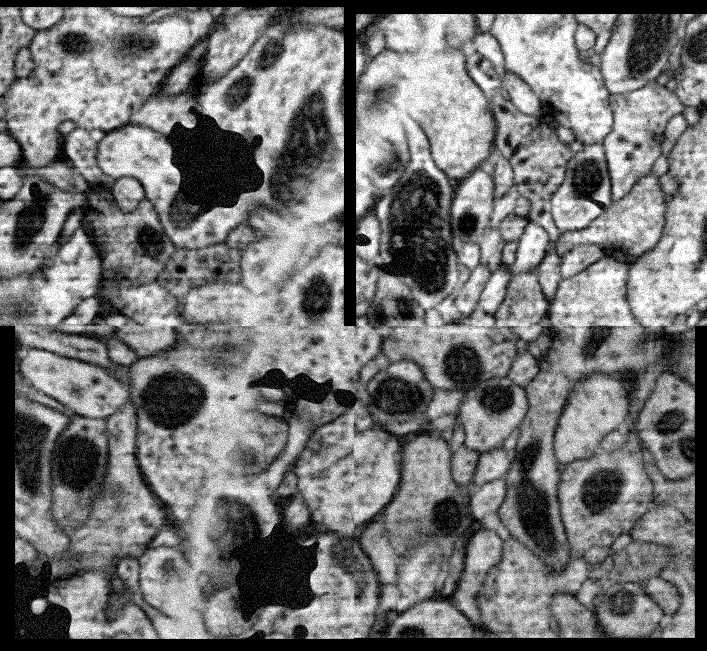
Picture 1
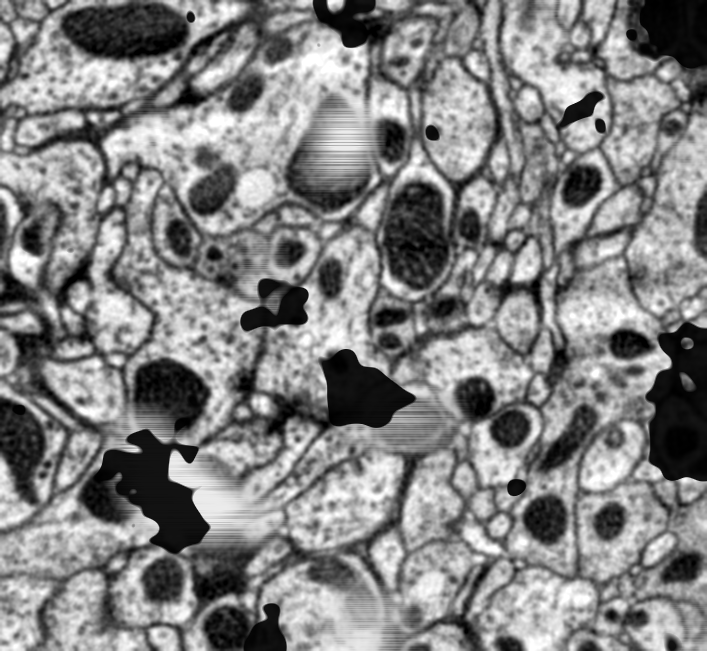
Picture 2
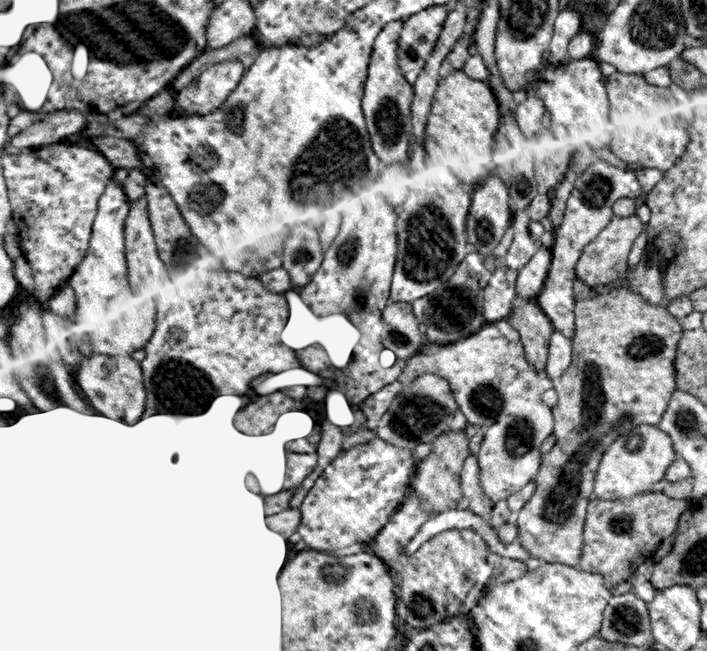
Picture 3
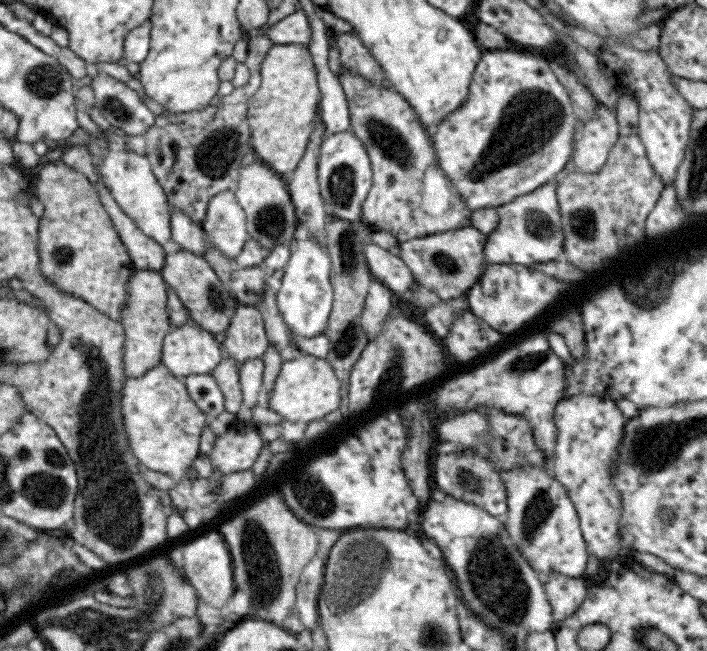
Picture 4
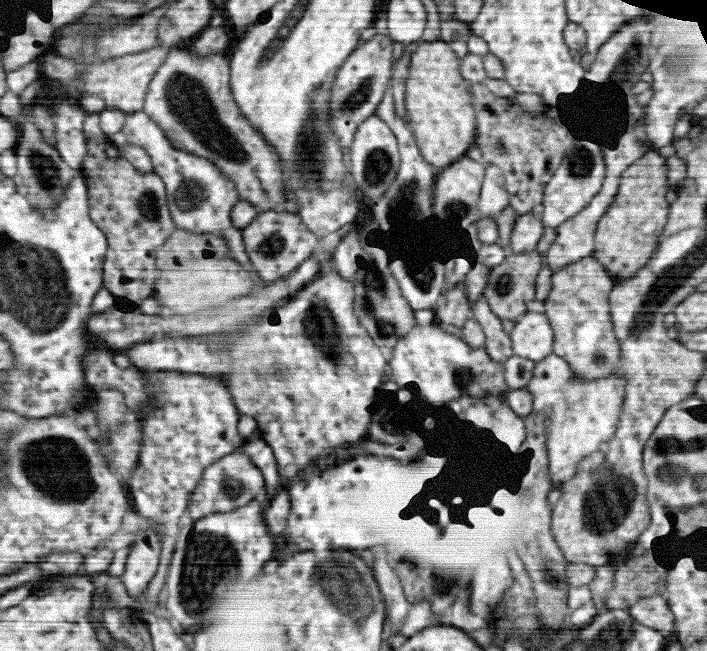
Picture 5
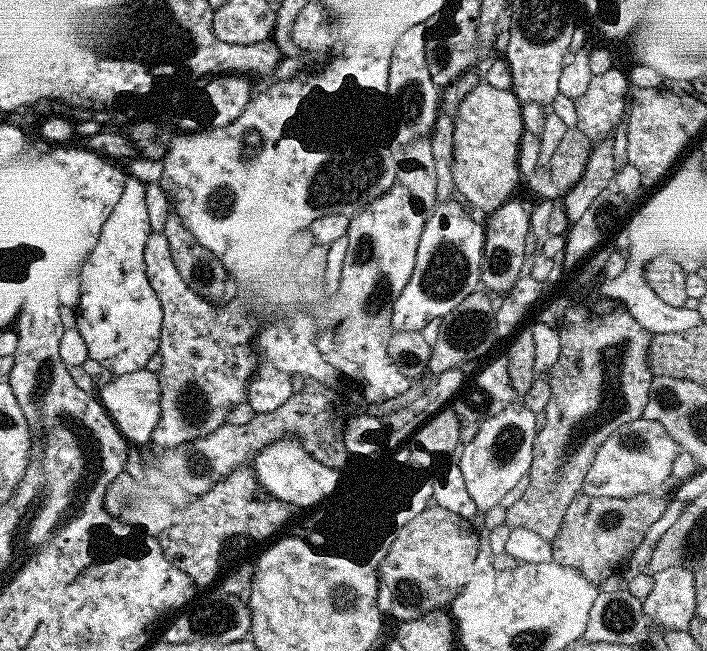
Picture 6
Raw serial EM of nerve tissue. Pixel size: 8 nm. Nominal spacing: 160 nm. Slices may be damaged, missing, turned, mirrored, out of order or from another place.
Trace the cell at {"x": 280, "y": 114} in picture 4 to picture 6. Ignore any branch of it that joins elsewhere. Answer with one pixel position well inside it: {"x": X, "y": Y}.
{"x": 488, "y": 131}

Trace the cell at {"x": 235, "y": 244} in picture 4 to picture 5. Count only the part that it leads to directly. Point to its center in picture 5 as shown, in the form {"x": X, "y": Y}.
{"x": 495, "y": 199}

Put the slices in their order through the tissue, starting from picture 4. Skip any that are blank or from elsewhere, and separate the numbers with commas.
4, 5, 1, 2, 3, 6

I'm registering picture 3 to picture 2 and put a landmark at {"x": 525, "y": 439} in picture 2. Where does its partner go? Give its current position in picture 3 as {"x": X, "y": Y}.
{"x": 532, "y": 436}

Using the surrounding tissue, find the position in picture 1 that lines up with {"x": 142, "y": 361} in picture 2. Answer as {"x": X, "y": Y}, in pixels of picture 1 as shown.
{"x": 152, "y": 359}

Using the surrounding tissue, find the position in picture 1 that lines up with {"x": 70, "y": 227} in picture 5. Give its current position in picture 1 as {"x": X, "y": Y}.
{"x": 56, "y": 243}

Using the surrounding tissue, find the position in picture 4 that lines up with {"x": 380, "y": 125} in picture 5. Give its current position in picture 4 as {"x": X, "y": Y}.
{"x": 332, "y": 136}

